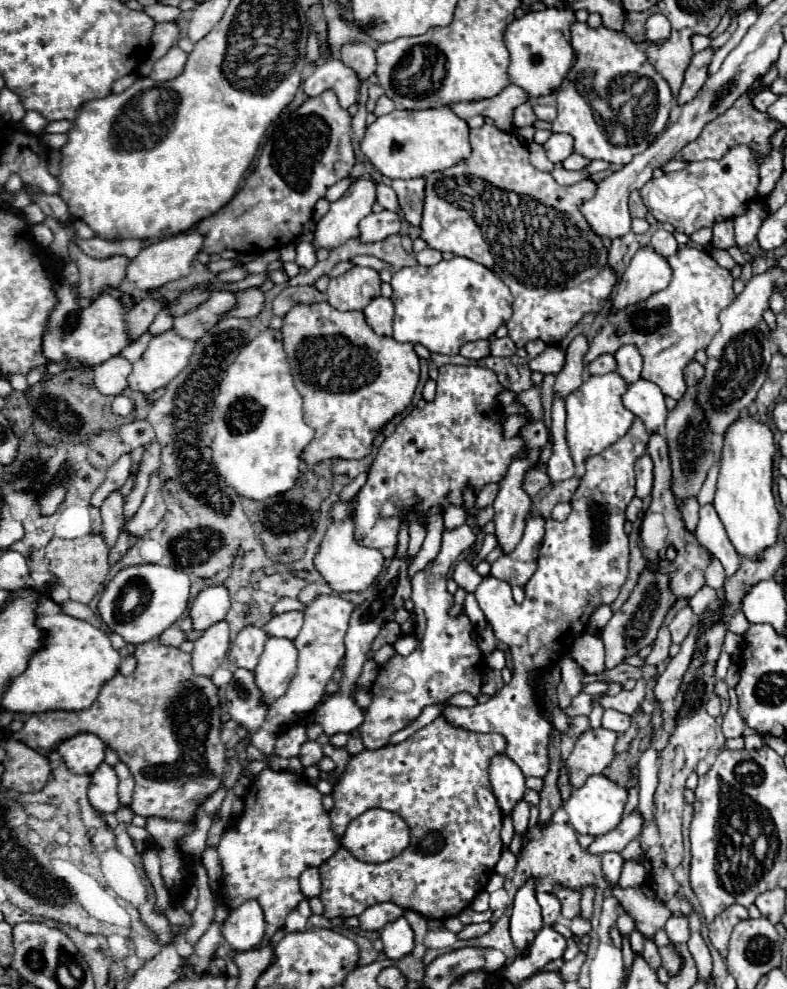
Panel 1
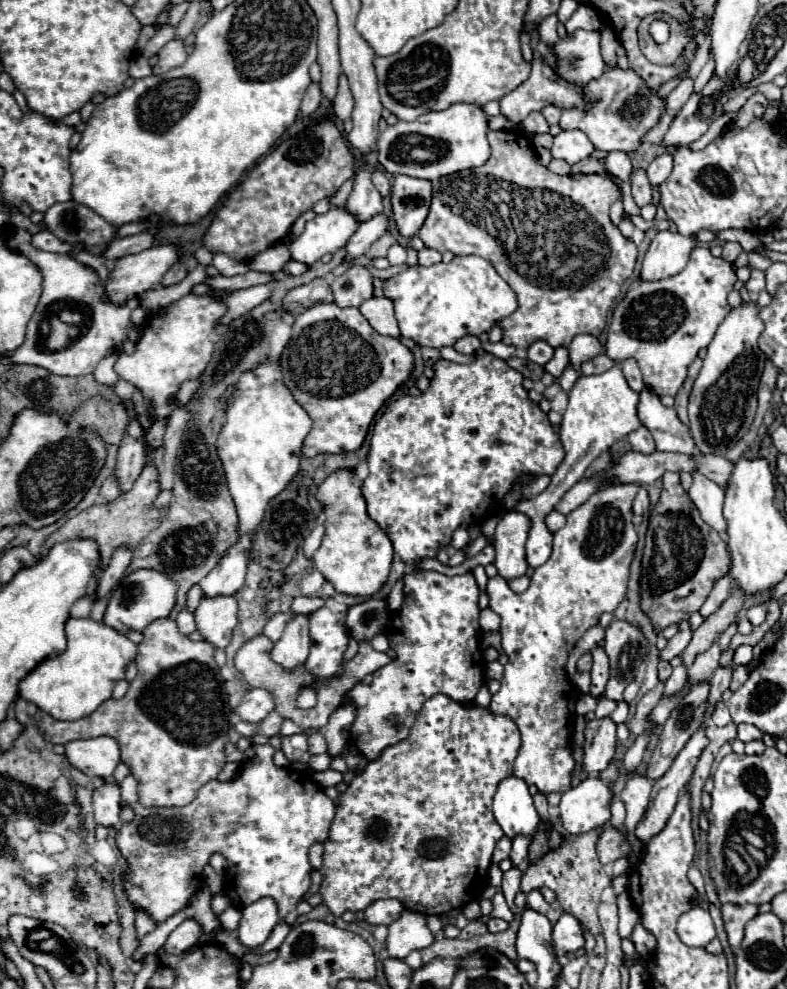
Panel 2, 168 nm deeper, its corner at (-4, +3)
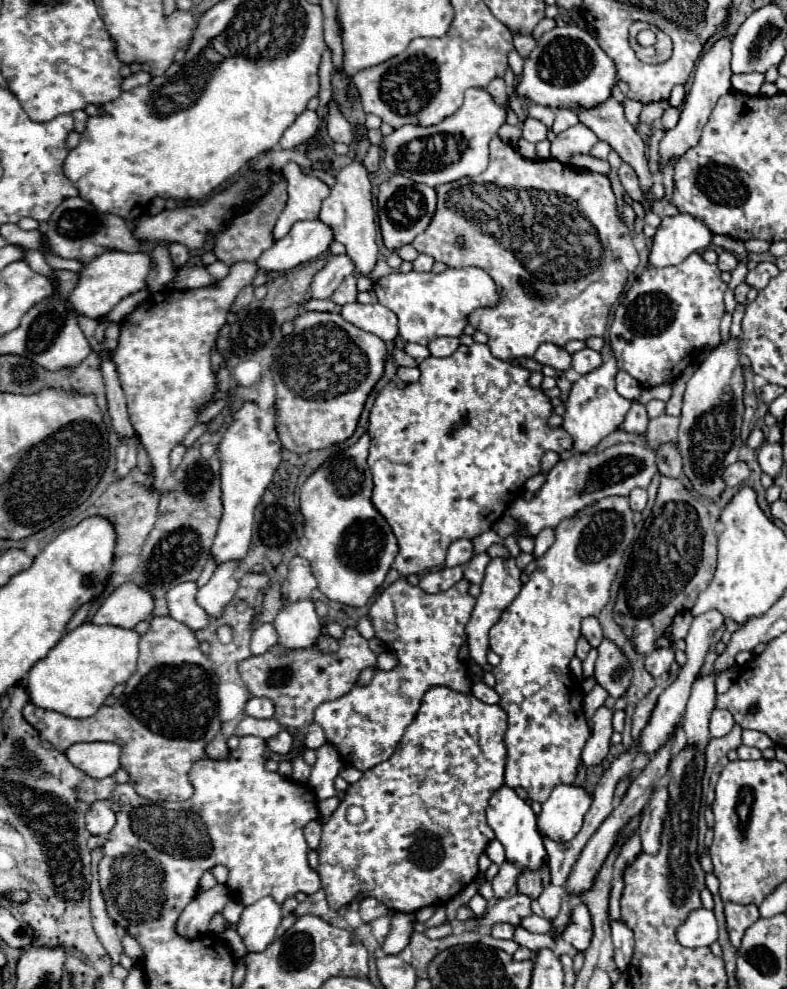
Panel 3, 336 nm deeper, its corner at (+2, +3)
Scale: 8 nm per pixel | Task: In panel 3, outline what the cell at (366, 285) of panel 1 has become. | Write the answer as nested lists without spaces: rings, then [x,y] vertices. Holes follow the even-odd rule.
[[[350,274],[348,278],[344,278],[344,282],[340,284],[340,288],[334,292],[332,296],[332,302],[338,304],[338,306],[344,306],[344,304],[350,304],[356,300],[356,276]]]

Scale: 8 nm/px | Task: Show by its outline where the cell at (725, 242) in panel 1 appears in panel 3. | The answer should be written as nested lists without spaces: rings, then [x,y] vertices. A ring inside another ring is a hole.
[[[722,252],[718,256],[718,268],[722,272],[732,272],[736,266],[738,266],[738,258],[732,252]]]

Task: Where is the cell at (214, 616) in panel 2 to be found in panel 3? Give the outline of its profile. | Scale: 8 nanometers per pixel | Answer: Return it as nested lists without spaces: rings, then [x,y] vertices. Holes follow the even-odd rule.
[[[222,562],[216,566],[216,572],[212,574],[212,578],[208,580],[206,586],[202,586],[196,594],[198,604],[212,616],[220,616],[224,606],[228,602],[232,602],[236,588],[238,588],[238,580],[234,578],[234,572],[238,568],[238,562]]]

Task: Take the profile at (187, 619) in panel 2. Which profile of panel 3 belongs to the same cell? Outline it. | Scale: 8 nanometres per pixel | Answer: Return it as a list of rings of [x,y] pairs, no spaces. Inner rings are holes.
[[[194,582],[178,584],[168,592],[170,616],[174,620],[186,624],[194,632],[206,628],[208,622],[210,622],[204,608],[196,602],[196,592],[198,592],[198,586]]]

